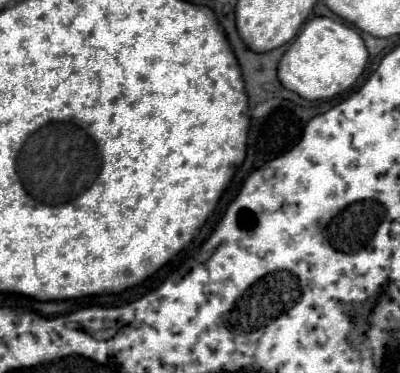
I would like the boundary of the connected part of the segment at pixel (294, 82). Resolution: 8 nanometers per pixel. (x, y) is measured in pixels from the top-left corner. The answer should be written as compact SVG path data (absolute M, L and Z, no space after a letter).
M314 17L304 23L302 31L280 59L278 79L286 89L298 93L302 99L330 99L354 85L362 75L366 63L366 45L354 29L328 17Z

